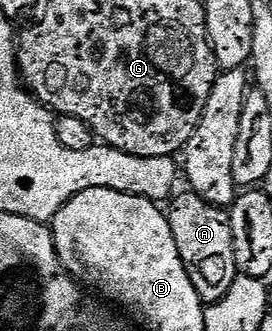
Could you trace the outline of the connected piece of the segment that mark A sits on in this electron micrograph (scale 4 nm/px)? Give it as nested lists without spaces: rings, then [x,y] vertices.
[[[179,191],[169,201],[168,219],[172,238],[176,238],[176,250],[180,250],[180,258],[192,278],[192,286],[196,286],[196,294],[200,294],[203,305],[209,306],[224,298],[240,275],[236,266],[236,250],[232,246],[230,214],[227,209],[209,204],[197,192],[185,191]]]

